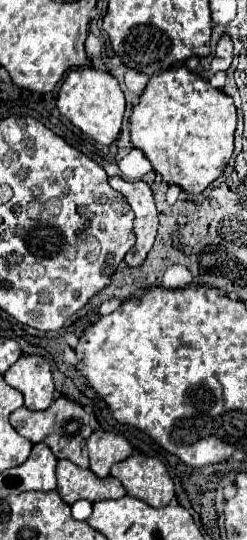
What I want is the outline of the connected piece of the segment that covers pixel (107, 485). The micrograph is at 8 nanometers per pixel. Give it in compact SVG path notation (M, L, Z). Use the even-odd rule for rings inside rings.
M63 459L57 463L57 493L67 505L73 505L79 499L97 503L103 499L121 499L125 487L115 477L99 479L89 469L81 469Z

